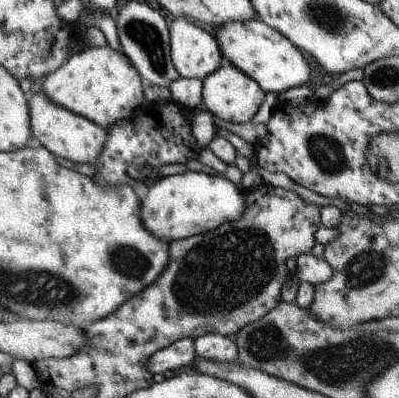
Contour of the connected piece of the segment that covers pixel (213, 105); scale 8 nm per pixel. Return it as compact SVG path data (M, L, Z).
M225 61L214 72L206 75L201 82L201 103L213 116L229 123L249 122L265 97L265 92L257 85L257 82Z

